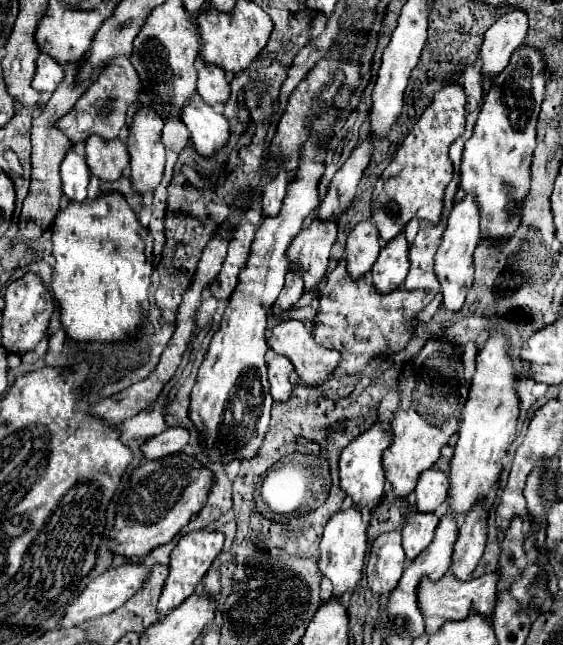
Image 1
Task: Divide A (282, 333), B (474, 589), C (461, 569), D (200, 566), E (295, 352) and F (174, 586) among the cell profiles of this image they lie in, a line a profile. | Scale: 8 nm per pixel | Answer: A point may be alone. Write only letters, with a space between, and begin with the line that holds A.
A E
B
C
D F

